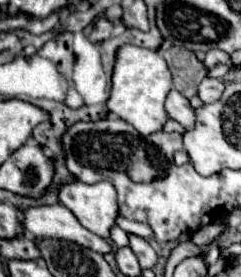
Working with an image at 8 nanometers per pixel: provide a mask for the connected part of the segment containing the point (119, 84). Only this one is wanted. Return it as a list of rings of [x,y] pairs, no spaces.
[[[123,45],[119,53],[115,53],[115,67],[111,75],[111,97],[107,99],[107,109],[115,113],[119,119],[133,125],[143,137],[159,131],[167,121],[167,113],[163,109],[165,97],[173,87],[171,73],[167,63],[157,51],[143,49],[137,45]]]

